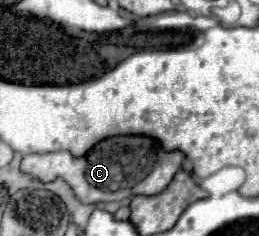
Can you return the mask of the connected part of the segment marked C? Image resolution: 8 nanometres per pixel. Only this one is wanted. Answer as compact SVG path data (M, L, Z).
M130 135L130 137L110 137L98 143L86 157L78 159L68 151L46 153L46 155L26 155L22 159L22 171L38 177L40 181L52 181L62 177L74 191L76 199L86 205L122 201L134 195L158 195L162 193L174 175L180 171L184 155L180 151L164 151L158 141L150 137Z

